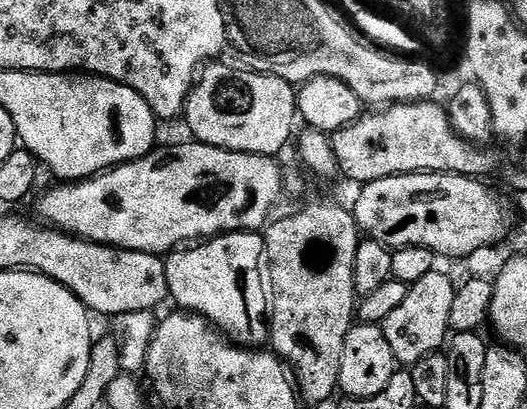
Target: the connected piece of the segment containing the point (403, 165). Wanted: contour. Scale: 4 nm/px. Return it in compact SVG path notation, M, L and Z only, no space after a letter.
M418 100L416 104L391 104L380 110L366 111L356 122L329 136L335 152L337 171L343 177L364 186L392 176L406 176L412 172L448 172L450 176L489 178L497 168L497 156L492 147L470 144L451 126L449 113L433 100Z

